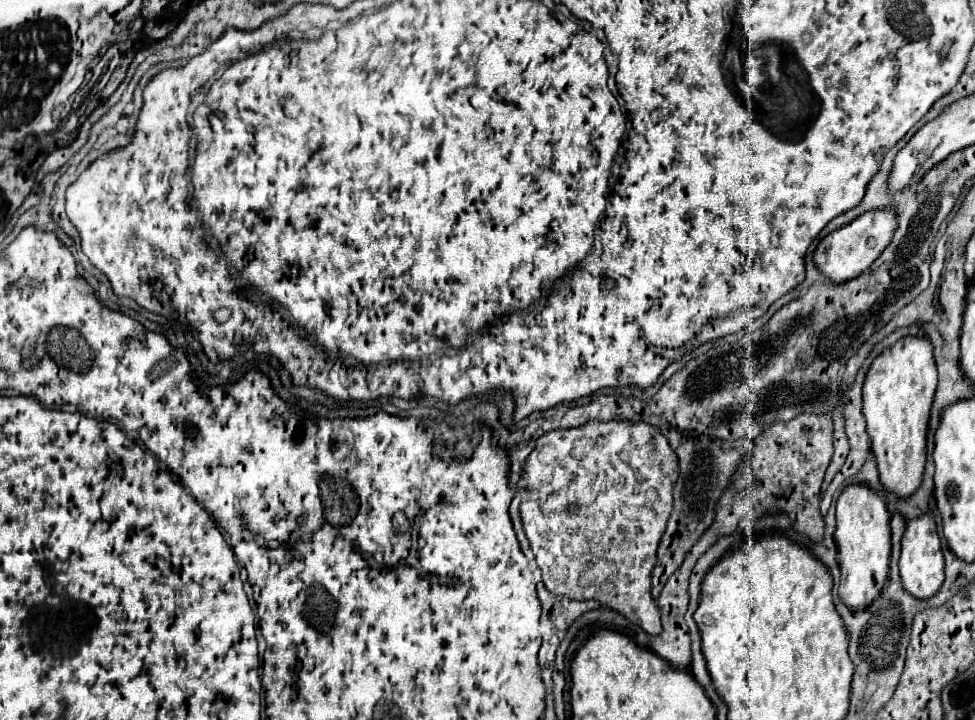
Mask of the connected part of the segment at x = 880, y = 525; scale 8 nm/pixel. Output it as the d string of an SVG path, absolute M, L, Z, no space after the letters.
M850 484L836 500L836 532L838 564L842 570L840 598L852 606L852 610L866 608L882 590L888 578L890 562L890 512L884 498L880 498L866 484Z

